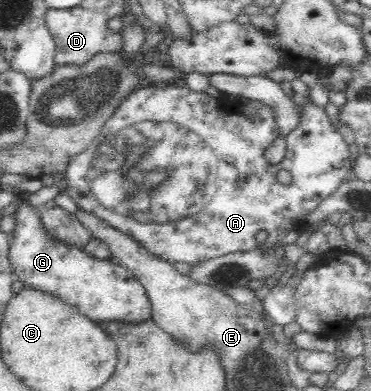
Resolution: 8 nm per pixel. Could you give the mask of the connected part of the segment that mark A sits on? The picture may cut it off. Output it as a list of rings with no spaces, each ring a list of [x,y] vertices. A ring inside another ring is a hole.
[[[169,78],[165,83],[161,84],[153,83],[147,87],[139,86],[123,97],[112,117],[106,121],[98,137],[93,139],[88,149],[85,149],[82,153],[78,153],[78,155],[68,161],[64,171],[64,181],[60,193],[62,195],[64,194],[64,197],[68,195],[76,203],[78,209],[82,209],[85,212],[92,211],[93,215],[100,218],[105,224],[126,235],[132,236],[134,240],[152,253],[153,256],[162,258],[164,261],[169,261],[171,264],[177,262],[194,264],[198,263],[198,261],[206,261],[210,257],[220,257],[236,252],[247,252],[254,248],[269,248],[273,250],[275,245],[286,243],[286,241],[305,227],[304,224],[299,223],[300,219],[308,211],[312,211],[318,207],[319,203],[322,203],[332,191],[336,191],[340,187],[340,184],[346,181],[346,175],[348,175],[349,170],[349,146],[344,142],[342,134],[329,120],[326,110],[313,102],[304,104],[301,109],[303,110],[304,121],[300,121],[300,125],[285,136],[287,150],[285,151],[283,160],[278,164],[271,164],[264,158],[264,151],[272,145],[272,142],[277,137],[280,137],[281,132],[276,125],[273,111],[262,102],[250,100],[248,103],[238,107],[238,103],[234,101],[228,107],[222,105],[222,109],[220,109],[220,107],[214,107],[214,97],[206,95],[205,91],[204,97],[202,97],[201,91],[191,91],[184,81],[174,78]],[[202,169],[206,169],[204,171],[206,173],[206,184],[205,186],[198,186],[198,183],[202,183],[202,177],[204,177],[202,175]],[[279,169],[286,169],[293,175],[289,185],[284,186],[276,180],[275,175]],[[129,210],[133,210],[132,216],[126,216]]]

